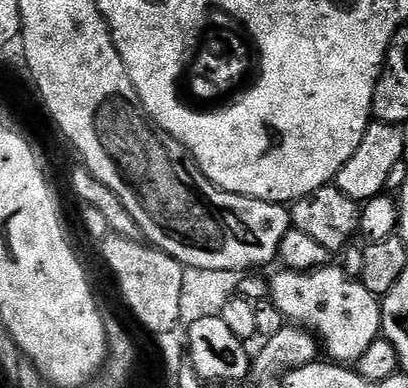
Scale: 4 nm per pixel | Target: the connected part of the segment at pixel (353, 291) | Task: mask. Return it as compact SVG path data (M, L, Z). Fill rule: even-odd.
M330 264L306 274L284 268L278 271L268 279L269 298L286 323L308 330L332 361L356 364L375 339L381 337L381 298L358 279L349 278L340 265Z

